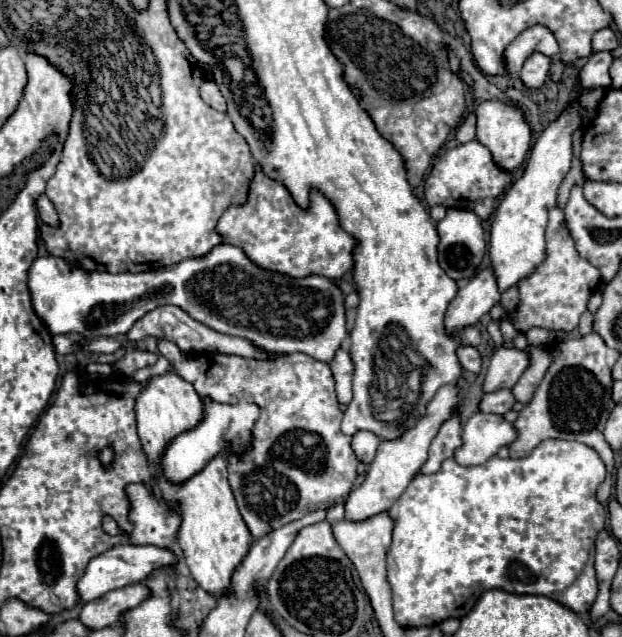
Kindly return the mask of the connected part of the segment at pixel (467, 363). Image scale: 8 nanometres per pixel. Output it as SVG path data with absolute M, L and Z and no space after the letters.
M459 345L457 347L457 357L459 357L459 363L463 369L471 371L471 373L479 373L481 369L481 355L475 347L469 347L469 345Z

